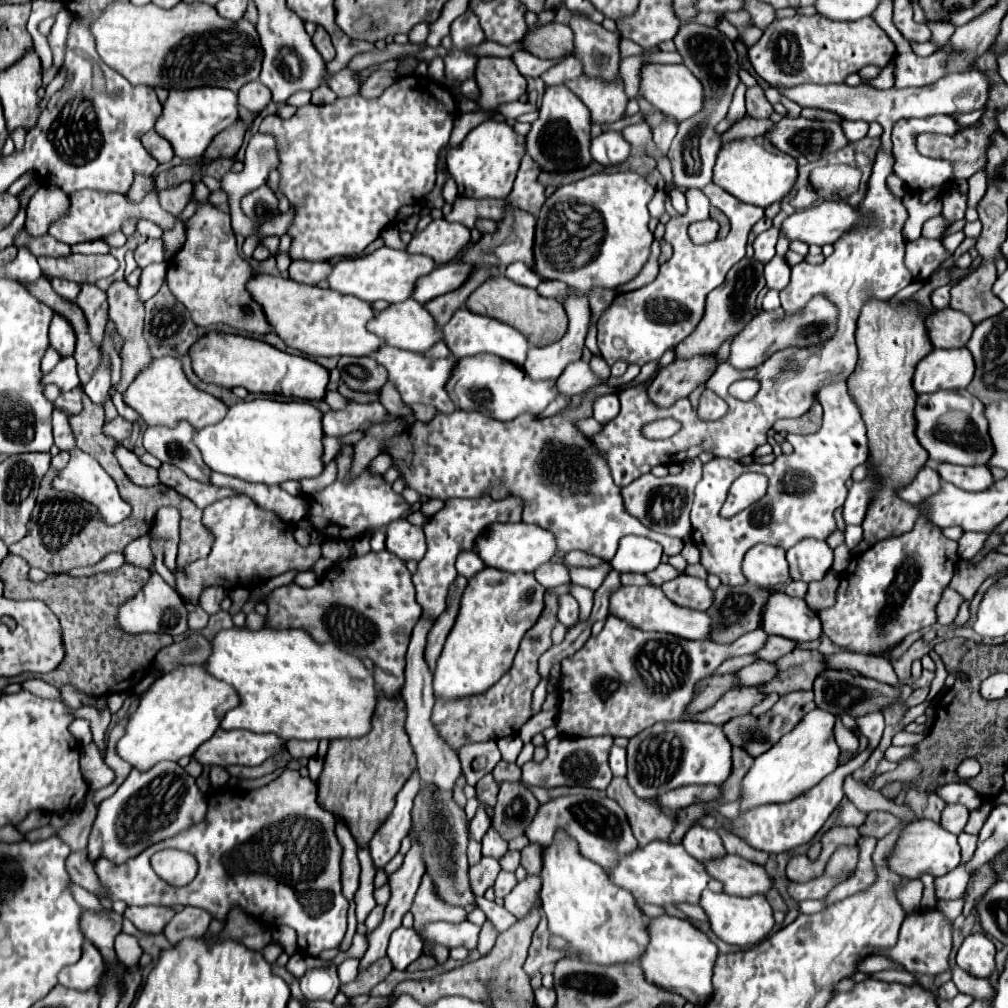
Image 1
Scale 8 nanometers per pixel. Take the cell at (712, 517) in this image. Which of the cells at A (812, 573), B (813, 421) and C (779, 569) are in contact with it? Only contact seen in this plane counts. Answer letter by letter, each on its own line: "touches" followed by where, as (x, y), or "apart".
A: touches (806, 538)
B: touches (821, 424)
C: touches (752, 547)

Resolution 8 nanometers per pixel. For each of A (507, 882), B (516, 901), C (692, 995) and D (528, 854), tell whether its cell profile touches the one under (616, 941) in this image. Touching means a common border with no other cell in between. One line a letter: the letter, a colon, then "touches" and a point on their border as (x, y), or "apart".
A: apart
B: touches (539, 892)
C: touches (648, 941)
D: touches (541, 861)

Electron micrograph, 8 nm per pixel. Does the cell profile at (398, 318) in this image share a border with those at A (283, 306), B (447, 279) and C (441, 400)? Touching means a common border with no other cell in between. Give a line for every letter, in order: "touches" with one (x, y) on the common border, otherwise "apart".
A: touches (372, 331)
B: touches (417, 301)
C: touches (403, 349)

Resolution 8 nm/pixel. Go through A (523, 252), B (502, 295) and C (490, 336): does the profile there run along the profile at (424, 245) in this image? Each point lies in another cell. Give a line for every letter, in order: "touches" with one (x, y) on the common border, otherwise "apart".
A: touches (464, 249)
B: apart
C: apart

